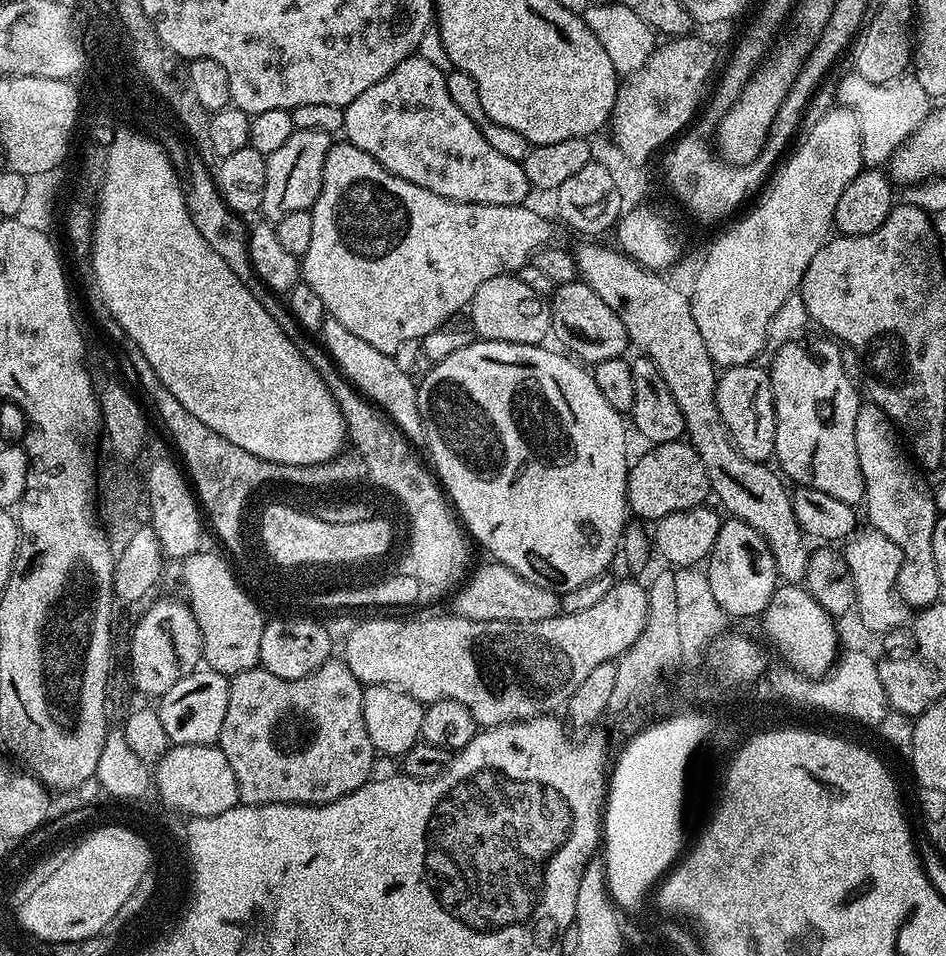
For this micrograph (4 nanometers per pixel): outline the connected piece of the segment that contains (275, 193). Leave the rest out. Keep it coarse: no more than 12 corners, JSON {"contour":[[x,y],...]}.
{"contour":[[296,130],[266,158],[265,221],[311,209],[333,137]]}

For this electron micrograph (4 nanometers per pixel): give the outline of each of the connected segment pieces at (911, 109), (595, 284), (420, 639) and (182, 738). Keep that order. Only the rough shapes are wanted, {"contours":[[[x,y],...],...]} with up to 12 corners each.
{"contours":[[[849,74],[836,88],[858,118],[865,165],[882,166],[930,98],[905,74]],[[598,242],[579,279],[658,366],[711,495],[800,584],[809,541],[789,489],[743,456],[689,293]],[[617,579],[542,622],[364,620],[361,685],[492,728],[567,705],[642,634]],[[197,670],[158,700],[172,744],[216,744],[229,677]]]}

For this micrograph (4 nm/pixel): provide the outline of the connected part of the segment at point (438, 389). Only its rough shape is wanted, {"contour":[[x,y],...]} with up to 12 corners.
{"contour":[[473,339],[419,377],[467,535],[563,594],[609,571],[629,429],[591,371]]}

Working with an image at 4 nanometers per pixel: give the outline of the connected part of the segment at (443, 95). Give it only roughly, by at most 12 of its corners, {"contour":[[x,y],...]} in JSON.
{"contour":[[410,55],[344,109],[347,143],[467,204],[523,204],[523,163]]}

